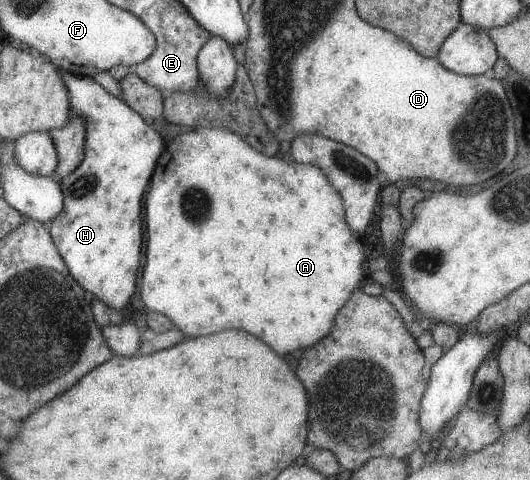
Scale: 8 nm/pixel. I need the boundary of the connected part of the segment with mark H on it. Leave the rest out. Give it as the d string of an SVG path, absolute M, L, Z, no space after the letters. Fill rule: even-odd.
M59 70L58 75L65 85L68 94L69 107L71 115L81 116L83 118L84 131L84 153L82 161L72 173L63 177L59 181L61 192L63 195L62 211L51 221L48 233L50 234L52 243L55 245L59 256L64 260L66 269L74 278L74 281L88 293L92 293L93 297L105 303L108 307L121 309L127 303L128 299L136 289L136 271L140 265L140 255L142 255L142 193L146 191L150 175L154 171L158 158L162 153L164 143L160 135L152 130L133 109L130 109L122 100L110 95L101 85L98 85L92 78L86 76L77 76L68 72Z

